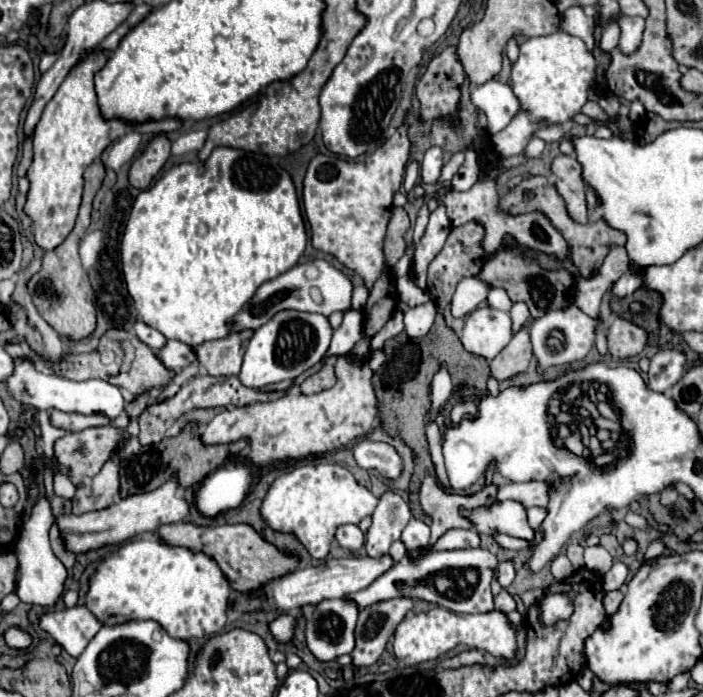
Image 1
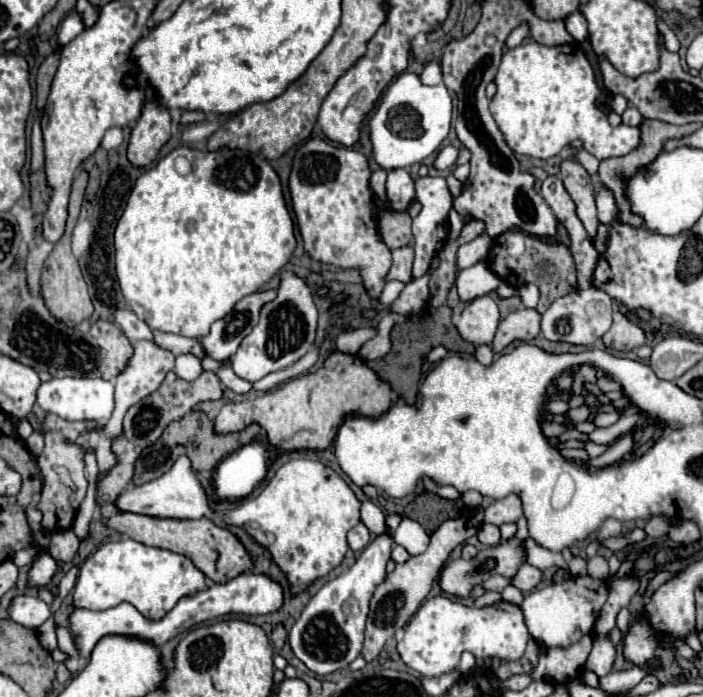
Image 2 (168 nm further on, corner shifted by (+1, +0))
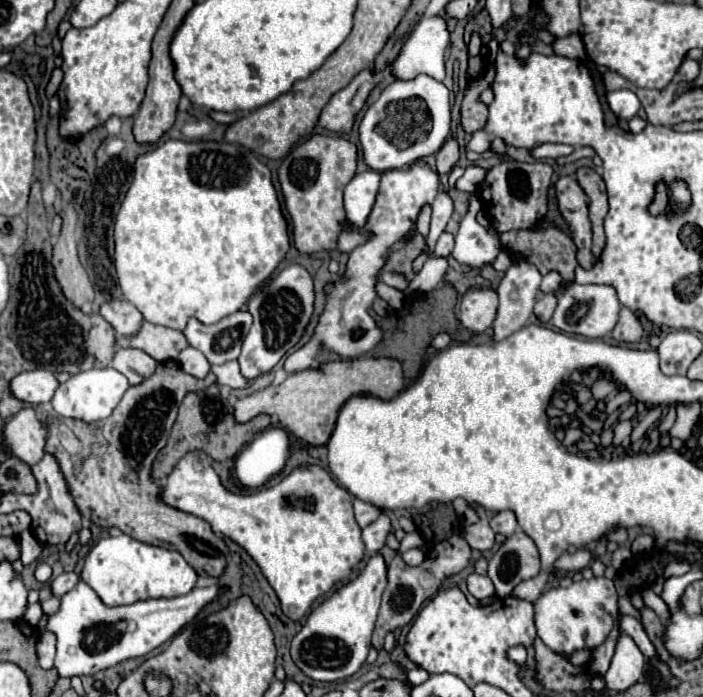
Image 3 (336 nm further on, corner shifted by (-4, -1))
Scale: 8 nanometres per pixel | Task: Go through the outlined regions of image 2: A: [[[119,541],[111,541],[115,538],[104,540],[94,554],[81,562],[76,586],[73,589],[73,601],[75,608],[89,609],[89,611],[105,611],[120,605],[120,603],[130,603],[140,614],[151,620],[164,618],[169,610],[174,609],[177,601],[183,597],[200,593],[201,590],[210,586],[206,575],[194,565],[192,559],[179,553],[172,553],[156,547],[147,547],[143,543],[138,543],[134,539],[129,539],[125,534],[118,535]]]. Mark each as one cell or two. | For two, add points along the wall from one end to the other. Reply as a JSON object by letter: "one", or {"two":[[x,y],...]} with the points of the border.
{"A":"one"}

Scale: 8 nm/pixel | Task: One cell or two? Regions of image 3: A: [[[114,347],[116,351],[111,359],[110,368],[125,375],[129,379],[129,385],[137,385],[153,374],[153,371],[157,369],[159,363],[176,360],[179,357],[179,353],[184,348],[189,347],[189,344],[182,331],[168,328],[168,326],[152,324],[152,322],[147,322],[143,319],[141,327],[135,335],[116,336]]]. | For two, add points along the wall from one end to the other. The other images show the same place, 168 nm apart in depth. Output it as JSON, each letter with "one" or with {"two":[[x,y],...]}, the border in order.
{"A":{"two":[[116,349],[121,347],[142,349],[158,363]]}}

